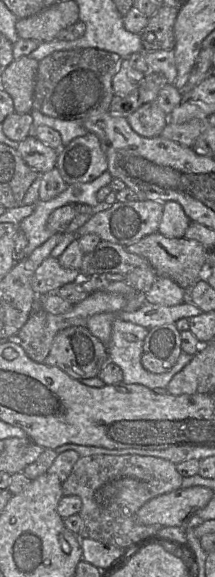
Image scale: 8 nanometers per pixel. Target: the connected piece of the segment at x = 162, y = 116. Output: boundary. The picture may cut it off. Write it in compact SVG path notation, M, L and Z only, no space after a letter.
M156 102L140 106L126 119L137 134L149 138L160 135L169 123L168 115Z

